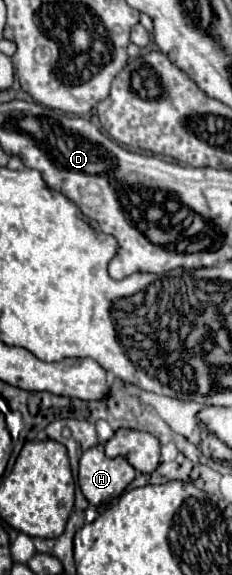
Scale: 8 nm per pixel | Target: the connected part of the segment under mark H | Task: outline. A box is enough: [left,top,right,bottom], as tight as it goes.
[79,447,135,505]

